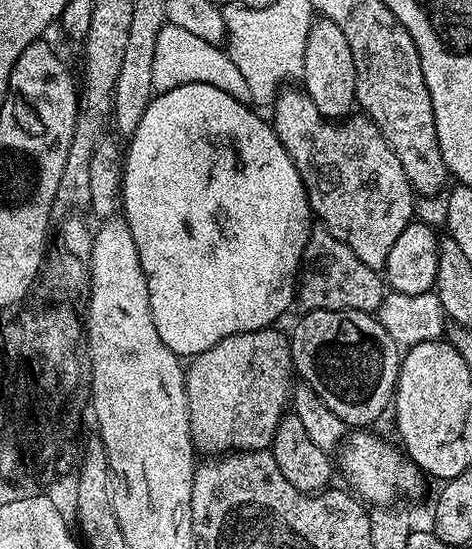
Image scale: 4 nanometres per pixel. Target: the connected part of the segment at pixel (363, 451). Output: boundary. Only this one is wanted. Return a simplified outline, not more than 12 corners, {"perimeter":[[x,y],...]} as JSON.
{"perimeter":[[356,428],[338,447],[347,489],[368,504],[420,494],[399,445]]}

